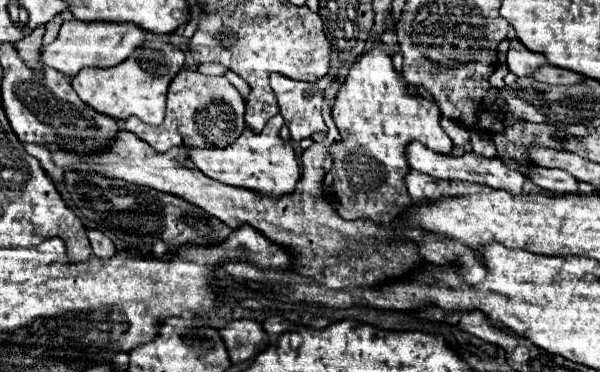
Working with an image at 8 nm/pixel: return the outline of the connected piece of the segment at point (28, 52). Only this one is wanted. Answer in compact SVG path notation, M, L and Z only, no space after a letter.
M44 27L40 29L34 29L34 33L30 33L28 37L20 39L18 45L16 45L16 51L22 59L22 63L26 63L28 69L34 69L34 73L42 71L40 69L40 47L42 47L42 37L44 37Z

